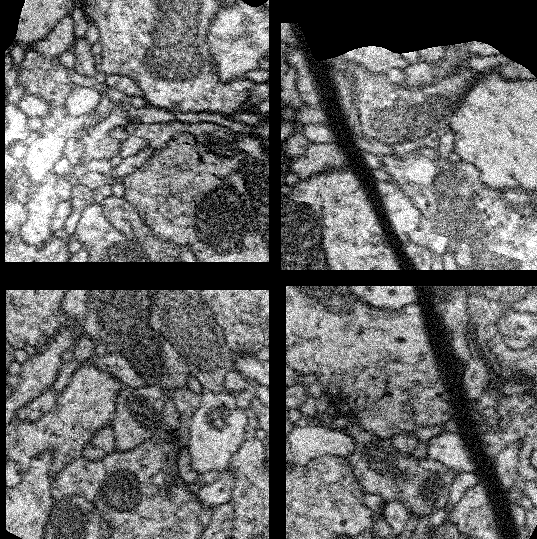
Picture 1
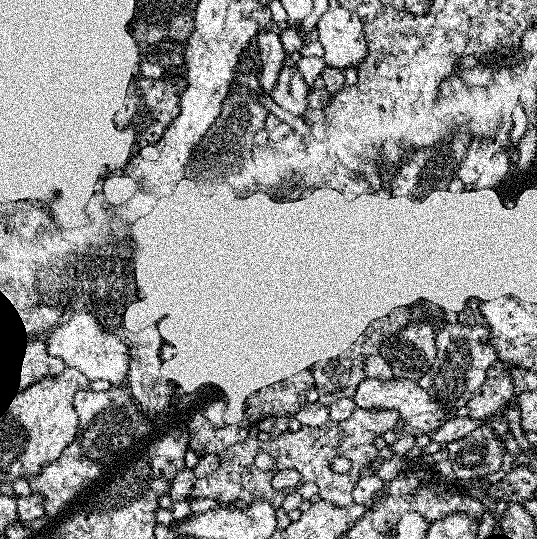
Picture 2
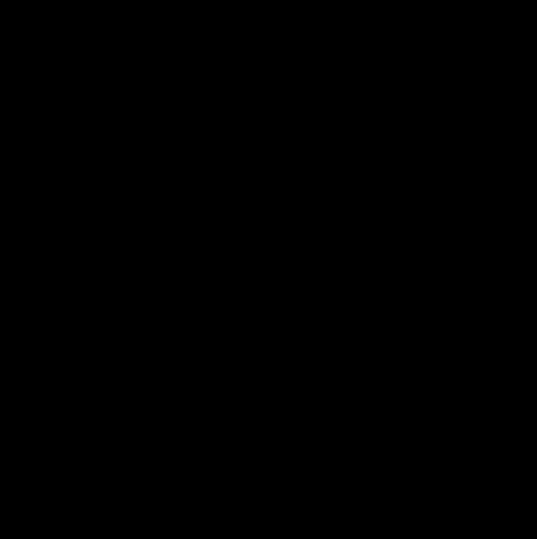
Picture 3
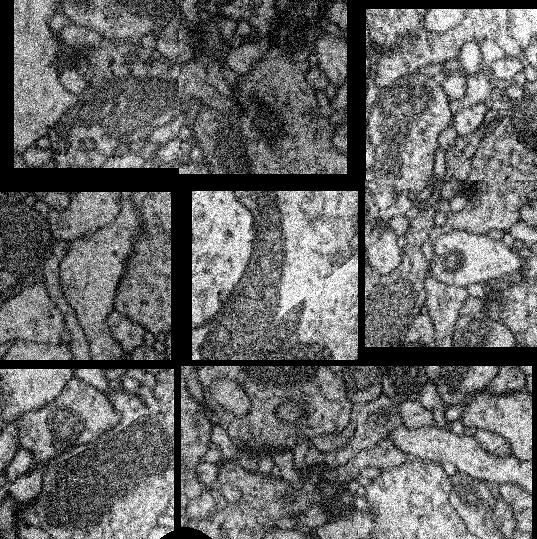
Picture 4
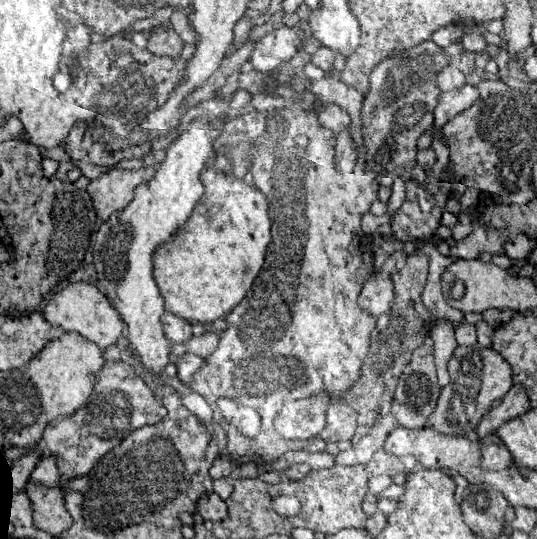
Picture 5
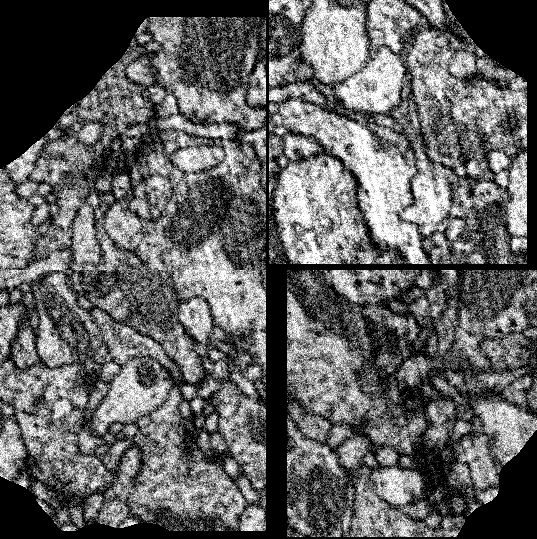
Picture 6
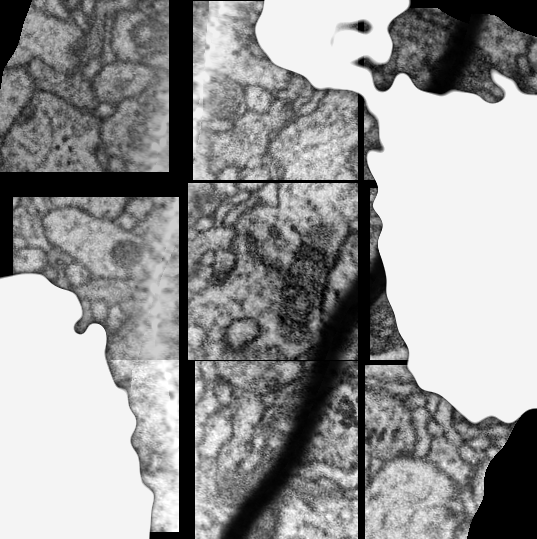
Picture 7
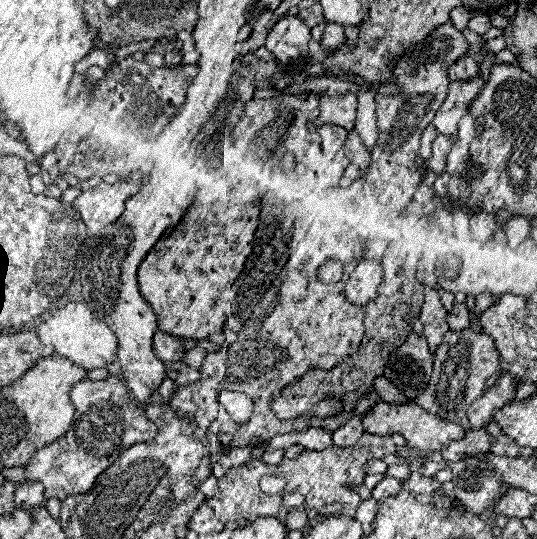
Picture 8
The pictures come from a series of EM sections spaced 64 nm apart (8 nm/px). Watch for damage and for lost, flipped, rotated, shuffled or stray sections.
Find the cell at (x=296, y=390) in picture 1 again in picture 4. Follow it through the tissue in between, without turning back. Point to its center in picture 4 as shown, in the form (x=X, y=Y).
(x=399, y=224)

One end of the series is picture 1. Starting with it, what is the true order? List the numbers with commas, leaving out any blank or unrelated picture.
1, 4, 6, 5, 8, 2, 7

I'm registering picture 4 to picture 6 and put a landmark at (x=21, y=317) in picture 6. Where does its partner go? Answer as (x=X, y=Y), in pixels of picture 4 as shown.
(x=482, y=410)

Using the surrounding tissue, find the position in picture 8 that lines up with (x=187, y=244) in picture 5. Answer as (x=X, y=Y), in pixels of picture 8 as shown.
(x=177, y=259)

